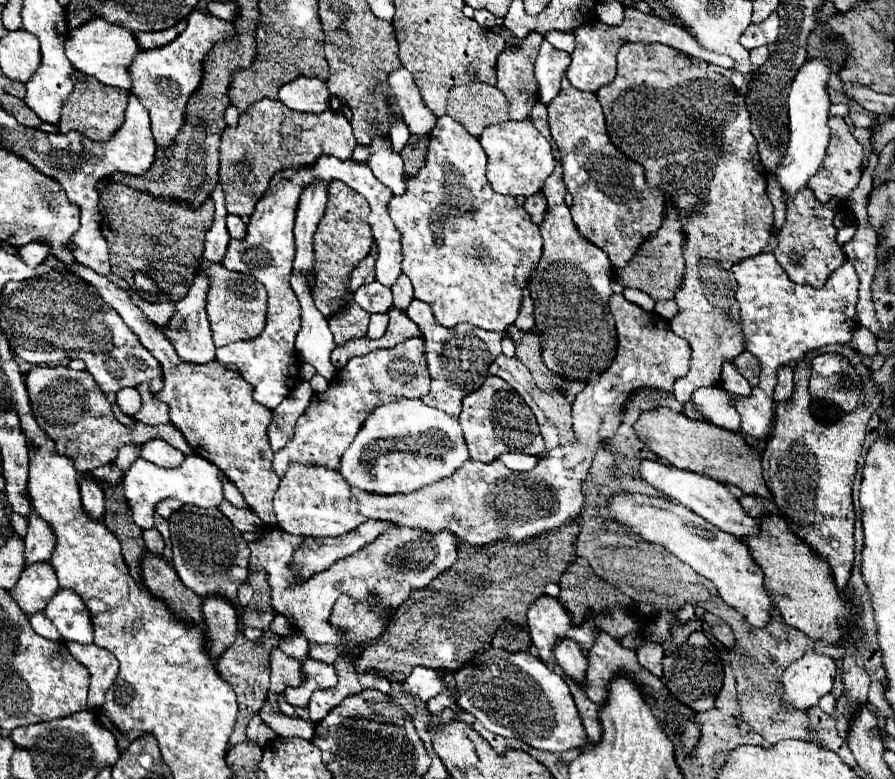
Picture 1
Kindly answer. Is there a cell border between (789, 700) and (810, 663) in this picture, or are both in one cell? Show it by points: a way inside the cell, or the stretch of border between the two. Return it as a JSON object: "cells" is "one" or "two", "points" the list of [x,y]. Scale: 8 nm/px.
{"cells":"one","points":[[815,667]]}

